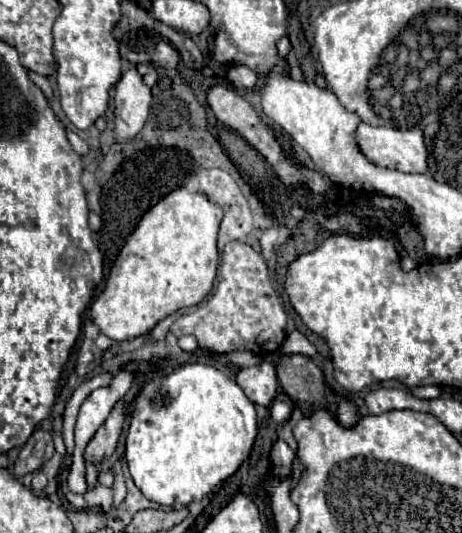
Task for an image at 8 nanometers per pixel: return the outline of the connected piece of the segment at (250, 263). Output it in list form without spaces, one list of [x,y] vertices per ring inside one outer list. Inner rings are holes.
[[[265,232],[263,252],[253,250],[243,242],[229,242],[223,248],[223,256],[218,270],[218,278],[211,292],[199,304],[188,307],[187,314],[173,322],[171,332],[181,338],[193,334],[201,350],[211,352],[235,352],[249,350],[257,354],[277,350],[285,340],[287,314],[281,306],[279,294],[271,288],[269,280],[269,260],[275,256],[277,236]]]

